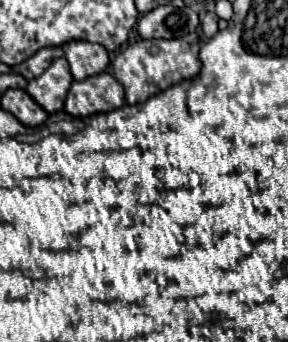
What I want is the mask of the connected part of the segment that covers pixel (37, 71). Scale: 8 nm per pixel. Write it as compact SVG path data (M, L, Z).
M48 47L48 49L38 51L38 55L30 57L26 63L18 65L16 71L18 71L20 75L24 75L26 79L34 79L34 77L42 75L42 71L46 71L46 67L48 67L54 59L60 59L60 57L64 57L62 47Z

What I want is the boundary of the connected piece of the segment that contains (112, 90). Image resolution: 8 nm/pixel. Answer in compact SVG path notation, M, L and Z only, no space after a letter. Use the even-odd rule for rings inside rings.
M100 73L84 81L74 81L64 111L72 117L88 117L94 113L108 113L124 105L124 89L110 75Z

